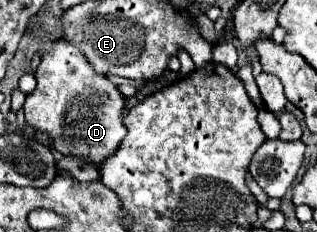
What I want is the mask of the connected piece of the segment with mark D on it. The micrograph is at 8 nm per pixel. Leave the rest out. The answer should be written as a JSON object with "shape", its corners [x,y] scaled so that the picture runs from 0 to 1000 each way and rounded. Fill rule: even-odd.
{"shape":[[[196,164],[132,233],[107,336],[114,379],[76,440],[82,543],[95,543],[107,578],[145,578],[158,595],[158,638],[196,672],[259,681],[315,724],[328,690],[372,647],[404,569],[385,526],[391,414],[372,371],[347,336],[303,319],[278,250]]]}

